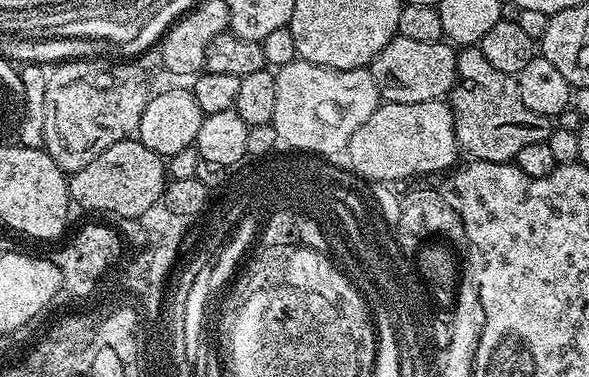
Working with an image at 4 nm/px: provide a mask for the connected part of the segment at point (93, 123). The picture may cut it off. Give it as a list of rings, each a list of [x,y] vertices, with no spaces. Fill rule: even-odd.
[[[124,60],[63,61],[47,71],[43,149],[65,175],[77,174],[106,148],[139,131],[150,89],[143,72],[128,64]]]

